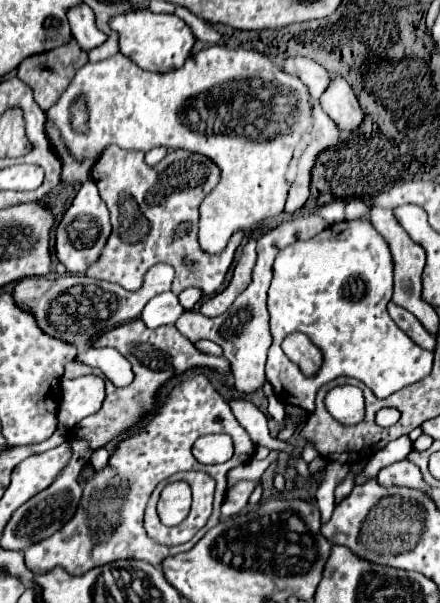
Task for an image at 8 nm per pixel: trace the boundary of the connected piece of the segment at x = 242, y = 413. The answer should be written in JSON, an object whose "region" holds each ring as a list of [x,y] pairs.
{"region":[[[231,401],[229,403],[237,421],[247,429],[247,433],[251,435],[253,443],[255,445],[263,445],[263,447],[269,447],[271,450],[284,451],[288,454],[293,454],[294,448],[287,442],[283,442],[277,439],[273,439],[269,435],[269,429],[267,429],[267,417],[251,403],[251,401]]]}

